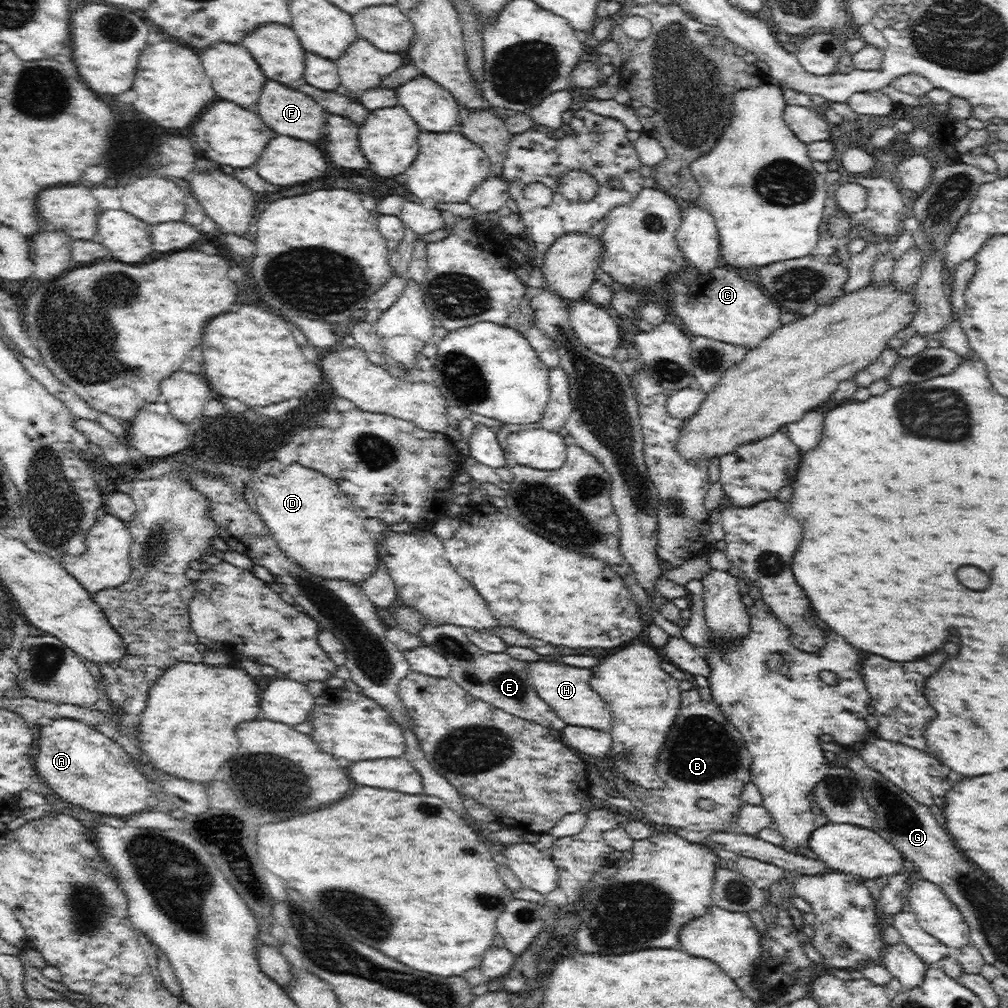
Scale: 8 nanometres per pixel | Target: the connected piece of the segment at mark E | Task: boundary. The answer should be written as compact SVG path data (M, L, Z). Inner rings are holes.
M426 623L419 632L424 644L439 652L451 664L449 676L474 698L484 700L514 716L532 720L562 731L567 725L534 690L528 674L528 661L515 659L507 652L486 652L468 640L463 626Z

